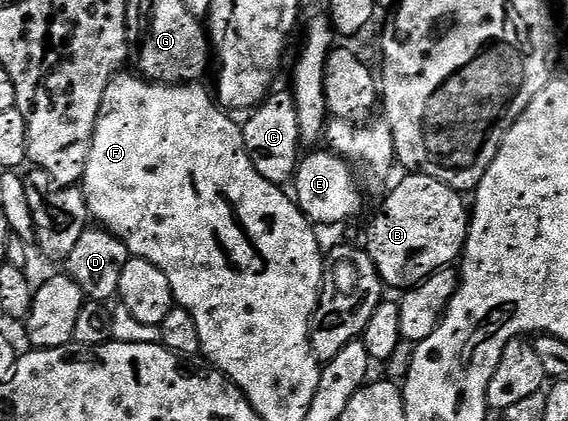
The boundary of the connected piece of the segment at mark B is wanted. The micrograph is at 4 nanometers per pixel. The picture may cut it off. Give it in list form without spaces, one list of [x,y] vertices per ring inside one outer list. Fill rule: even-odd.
[[[408,173],[391,190],[391,195],[383,202],[383,207],[375,214],[371,222],[371,231],[367,234],[365,249],[379,273],[379,279],[384,287],[403,286],[410,288],[419,282],[424,282],[433,272],[452,265],[451,261],[458,259],[467,242],[469,225],[469,206],[463,203],[464,195],[453,189],[449,184],[441,184],[433,176]]]

